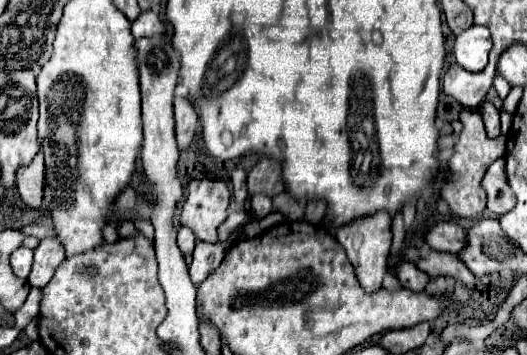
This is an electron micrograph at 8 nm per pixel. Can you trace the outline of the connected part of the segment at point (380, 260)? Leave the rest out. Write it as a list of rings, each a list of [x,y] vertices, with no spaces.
[[[387,211],[373,213],[373,217],[361,217],[361,221],[351,221],[337,229],[335,239],[345,247],[349,261],[355,267],[357,279],[369,293],[381,289],[381,281],[387,273],[387,257],[391,247],[391,215]]]

